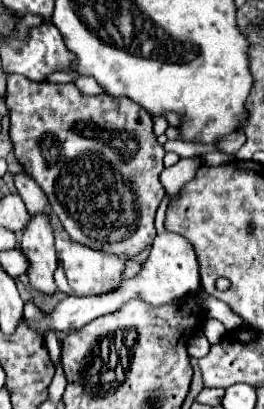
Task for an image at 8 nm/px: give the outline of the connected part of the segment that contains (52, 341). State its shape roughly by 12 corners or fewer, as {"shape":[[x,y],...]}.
{"shape":[[54,332],[44,336],[52,364],[60,364],[60,344]]}

